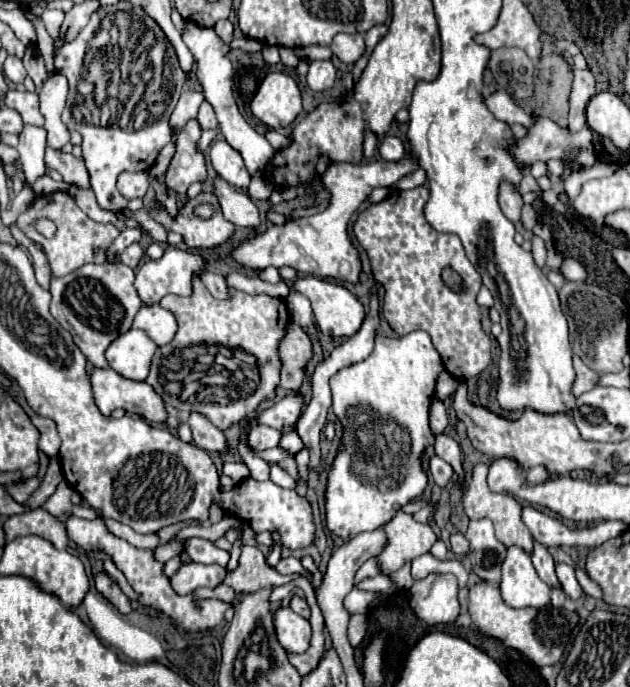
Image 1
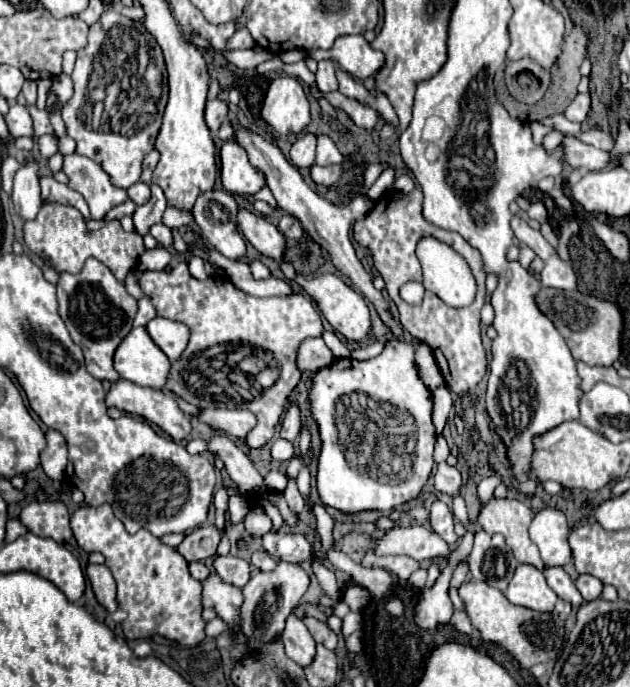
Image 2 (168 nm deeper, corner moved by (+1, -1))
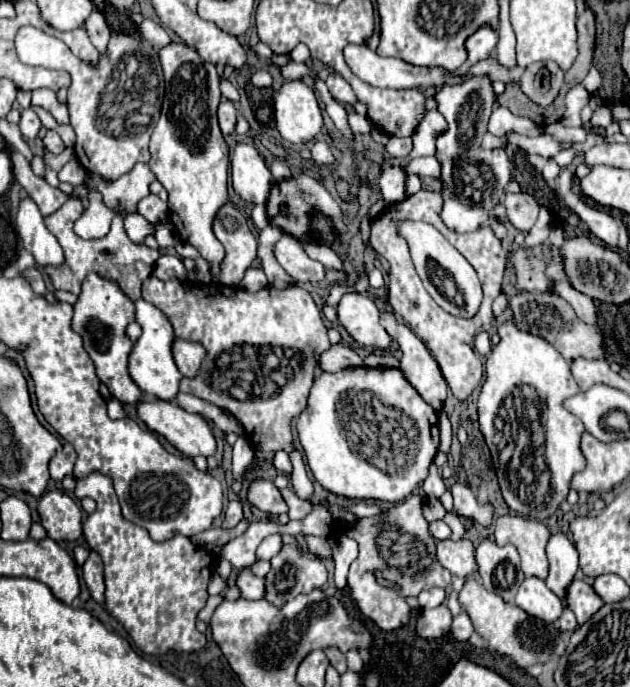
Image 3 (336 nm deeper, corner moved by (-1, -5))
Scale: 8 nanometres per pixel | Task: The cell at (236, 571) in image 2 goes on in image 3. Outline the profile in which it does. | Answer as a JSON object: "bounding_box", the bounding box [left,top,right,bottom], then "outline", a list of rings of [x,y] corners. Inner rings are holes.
{"bounding_box":[235,567,265,599],"outline":[[[249,567],[239,571],[235,583],[237,583],[243,599],[261,599],[265,593],[265,581],[261,577],[255,577]]]}

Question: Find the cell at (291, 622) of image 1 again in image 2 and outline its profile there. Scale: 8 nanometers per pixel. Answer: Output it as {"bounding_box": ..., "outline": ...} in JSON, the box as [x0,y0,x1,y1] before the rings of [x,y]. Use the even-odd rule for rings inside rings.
{"bounding_box":[283,613,317,667],"outline":[[[293,613],[289,615],[285,631],[283,631],[283,645],[285,645],[287,657],[301,667],[311,665],[311,661],[315,659],[315,653],[317,653],[315,639],[311,637],[305,623],[299,621]]]}

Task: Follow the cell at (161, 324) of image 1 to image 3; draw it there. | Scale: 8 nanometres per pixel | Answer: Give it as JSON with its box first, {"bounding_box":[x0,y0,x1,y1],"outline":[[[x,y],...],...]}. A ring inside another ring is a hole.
{"bounding_box":[173,337,205,377],"outline":[[[181,337],[173,339],[173,359],[185,377],[195,377],[203,357],[205,357],[205,349],[199,343]]]}

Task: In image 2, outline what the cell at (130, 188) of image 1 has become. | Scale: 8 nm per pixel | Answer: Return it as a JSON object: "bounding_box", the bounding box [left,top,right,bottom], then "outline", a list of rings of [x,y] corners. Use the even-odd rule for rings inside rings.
{"bounding_box":[127,183,151,205],"outline":[[[135,183],[135,185],[131,185],[129,189],[127,189],[127,193],[129,193],[129,199],[135,203],[135,205],[143,205],[143,203],[147,203],[149,201],[149,197],[151,197],[151,191],[149,191],[149,185],[145,185],[145,183]]]}

